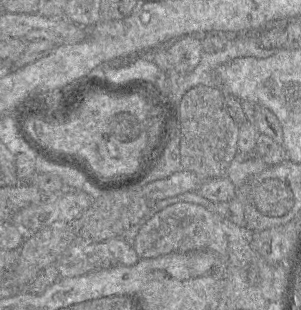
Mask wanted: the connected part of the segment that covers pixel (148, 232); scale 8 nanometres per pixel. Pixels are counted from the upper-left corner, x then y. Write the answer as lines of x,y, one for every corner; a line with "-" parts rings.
178,202
159,211
140,229
133,248
140,259
210,250
221,258
221,263
227,268
228,240
222,229
222,220
213,211
199,204

